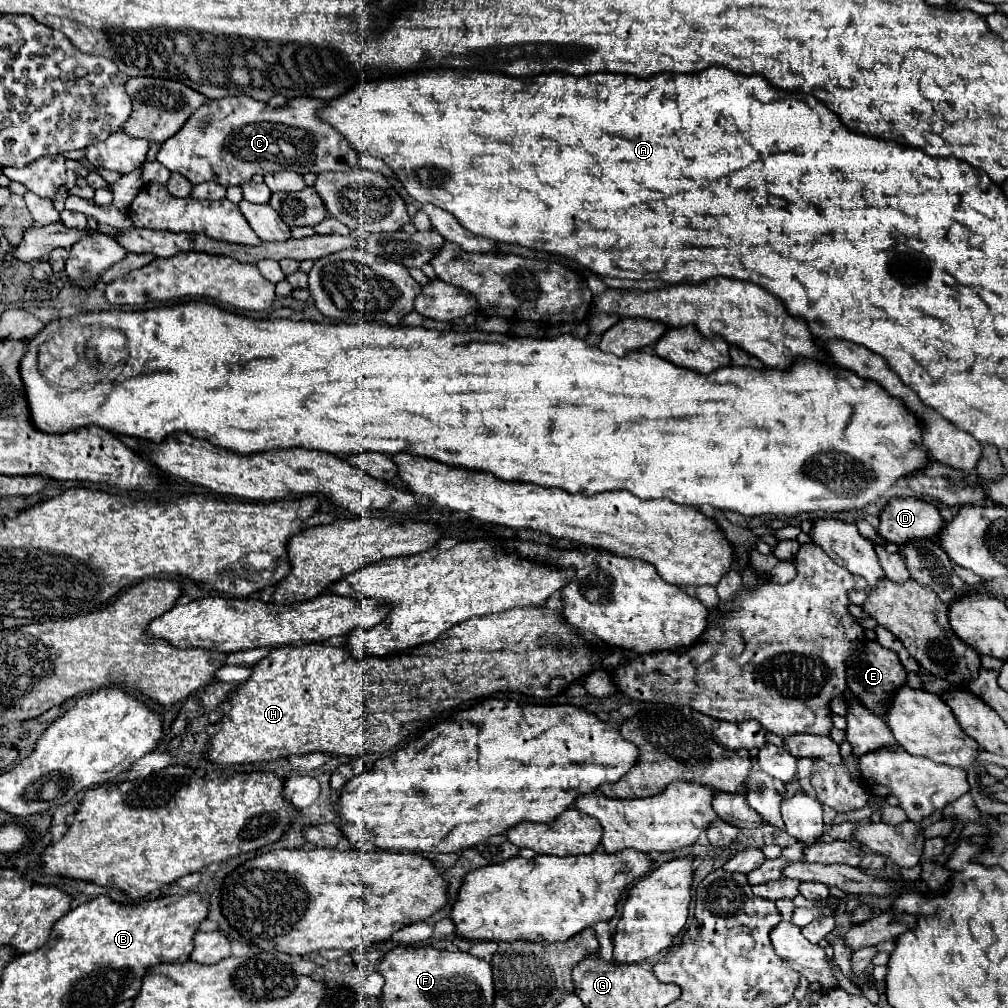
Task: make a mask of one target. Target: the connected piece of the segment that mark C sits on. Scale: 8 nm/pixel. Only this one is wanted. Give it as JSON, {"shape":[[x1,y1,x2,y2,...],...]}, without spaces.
{"shape":[[243,94,207,100,207,104,193,112,181,132,161,144,157,160,193,184,213,180,227,188,249,182,253,174,265,176,277,170,321,174,325,170,353,168,357,166,357,152,331,124,319,118,319,110,325,106,325,100,293,98,281,108,271,108]]}

